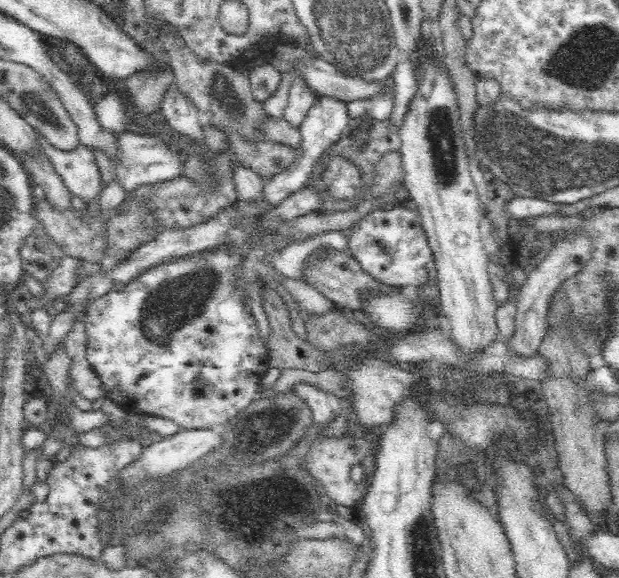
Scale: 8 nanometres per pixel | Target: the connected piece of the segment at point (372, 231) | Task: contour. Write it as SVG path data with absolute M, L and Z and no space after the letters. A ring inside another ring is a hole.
M397 205L390 211L376 209L359 220L348 232L348 252L363 271L383 284L395 287L421 285L428 280L426 264L433 260L421 217L412 205Z

